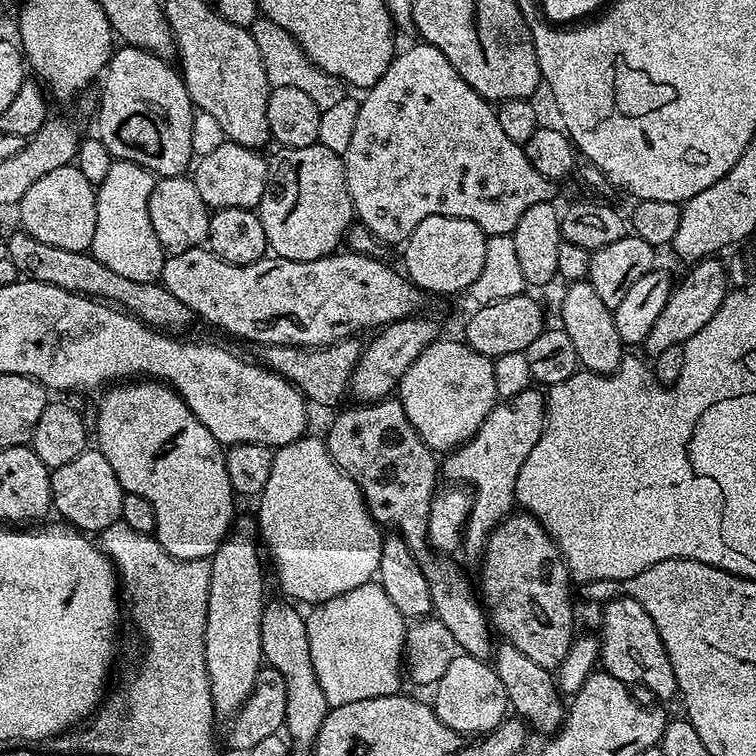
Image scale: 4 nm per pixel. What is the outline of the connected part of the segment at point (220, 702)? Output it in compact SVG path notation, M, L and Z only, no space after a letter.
M239 523L237 525L236 532L231 533L227 539L220 544L218 550L212 557L210 557L209 561L211 566L210 595L207 599L206 634L204 635L203 645L206 646L206 670L207 677L210 678L212 704L215 706L217 715L222 718L224 718L224 716L226 718L235 715L237 709L244 704L246 698L249 696L249 694L251 694L253 687L256 685L257 672L263 665L263 656L261 654L261 622L262 614L264 613L264 609L266 607L266 595L264 596L264 574L260 566L260 556L253 540L248 536L251 534L251 532L253 535L253 527L251 530L248 525L240 525Z

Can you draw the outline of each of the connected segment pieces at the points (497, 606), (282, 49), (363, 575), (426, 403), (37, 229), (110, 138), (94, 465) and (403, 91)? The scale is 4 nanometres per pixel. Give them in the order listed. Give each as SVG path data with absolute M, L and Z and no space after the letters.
M520 514L524 516L516 515L508 515L499 526L488 533L488 543L484 545L482 553L482 561L484 560L484 596L482 592L482 600L486 605L486 612L490 617L491 627L499 635L501 632L504 635L503 639L507 643L514 645L518 650L522 650L522 654L526 654L526 658L532 659L533 662L538 662L538 666L555 670L560 667L562 658L566 658L566 654L570 650L574 639L574 631L572 632L572 588L574 589L574 584L568 575L568 567L564 561L564 556L560 553L559 546L556 545L554 537L548 533L548 529L544 527L543 523L531 514Z
M260 16L249 27L249 32L258 45L260 55L262 55L267 82L271 89L283 86L305 90L321 111L337 105L348 96L348 88L344 81L337 76L326 74L325 71L317 67L290 32L284 30L282 26L278 26L273 20Z
M305 434L290 442L283 449L282 455L273 455L270 484L261 490L258 500L268 508L280 508L280 516L261 522L258 536L260 532L272 555L272 564L276 567L276 576L280 579L280 588L285 592L285 597L293 596L288 598L293 601L301 600L296 601L301 605L319 605L336 595L346 594L347 591L362 586L379 573L381 525L368 513L364 496L356 483L332 461L327 443L319 435Z
M437 338L433 344L426 346L426 350L422 350L418 358L414 358L398 385L398 399L402 410L406 410L406 418L410 418L410 426L414 426L422 442L426 442L426 446L436 454L447 453L467 442L478 430L478 426L486 422L486 414L490 414L490 410L498 402L493 357L478 354L478 350L465 344L463 339L444 339Z
M75 163L59 166L34 182L18 203L23 231L40 244L88 252L96 229L96 188Z
M117 47L102 73L104 85L100 88L100 109L96 112L95 135L104 143L108 153L116 160L134 162L142 166L157 178L185 175L194 160L194 155L192 156L194 105L184 85L183 76L168 63L165 57L155 56L153 52L141 48Z
M86 450L78 454L74 462L66 462L66 466L51 469L51 479L51 507L55 514L57 512L60 515L57 517L71 527L79 528L85 534L99 534L120 519L126 493L118 478L114 478L110 462L106 462L106 458L98 450Z
M415 43L410 45L405 52L404 49L397 51L386 74L382 74L382 78L378 78L376 85L367 89L359 101L360 109L354 125L354 134L351 135L349 149L342 155L344 177L352 199L355 219L363 224L366 230L370 230L372 237L381 245L403 245L410 238L410 234L414 234L418 222L422 222L422 218L431 216L457 216L473 220L487 237L509 235L518 226L522 214L526 214L526 210L530 210L530 206L547 204L553 199L553 181L538 174L538 170L534 170L534 166L530 166L530 158L526 158L523 147L510 142L510 138L506 138L506 133L502 131L502 125L499 124L496 117L496 108L489 101L483 100L478 94L478 90L474 90L474 86L470 86L470 82L466 82L466 78L462 78L462 74L458 74L458 70L454 70L454 66L450 66L450 58L446 58L446 54L442 54L442 50L438 50L432 44Z

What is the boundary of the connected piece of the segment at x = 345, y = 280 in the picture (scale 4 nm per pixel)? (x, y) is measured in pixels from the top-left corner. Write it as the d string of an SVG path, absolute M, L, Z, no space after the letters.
M201 246L169 255L164 261L160 280L164 288L170 290L178 302L186 302L199 319L201 316L209 320L214 327L240 340L249 340L259 346L294 344L302 348L323 348L339 340L359 337L359 332L367 328L380 330L395 320L406 319L419 309L416 307L422 299L421 293L414 290L407 275L400 270L395 272L390 265L376 259L373 255L362 256L344 250L317 260L265 258L253 264L231 264Z

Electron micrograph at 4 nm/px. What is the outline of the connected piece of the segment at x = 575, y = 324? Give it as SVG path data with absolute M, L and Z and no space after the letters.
M573 280L567 285L564 297L560 300L559 327L570 334L570 342L574 342L574 350L580 359L580 368L586 372L597 372L609 376L618 370L620 359L626 354L626 345L618 338L618 326L614 326L612 309L602 302L598 290L587 280Z

